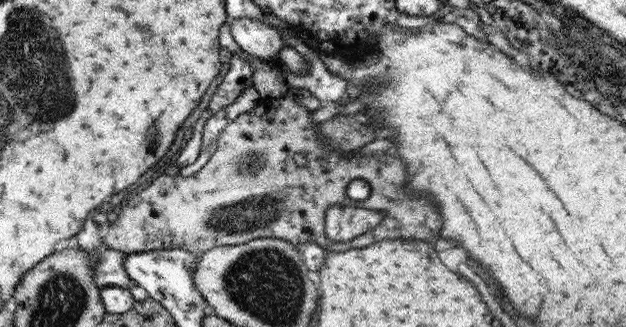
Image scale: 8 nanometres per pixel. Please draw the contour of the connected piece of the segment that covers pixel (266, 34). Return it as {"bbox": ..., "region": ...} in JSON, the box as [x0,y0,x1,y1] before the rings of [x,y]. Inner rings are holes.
{"bbox":[231,18,283,60],"region":[[[232,18],[231,34],[242,51],[263,60],[277,57],[283,47],[283,38],[278,30],[259,19]]]}

